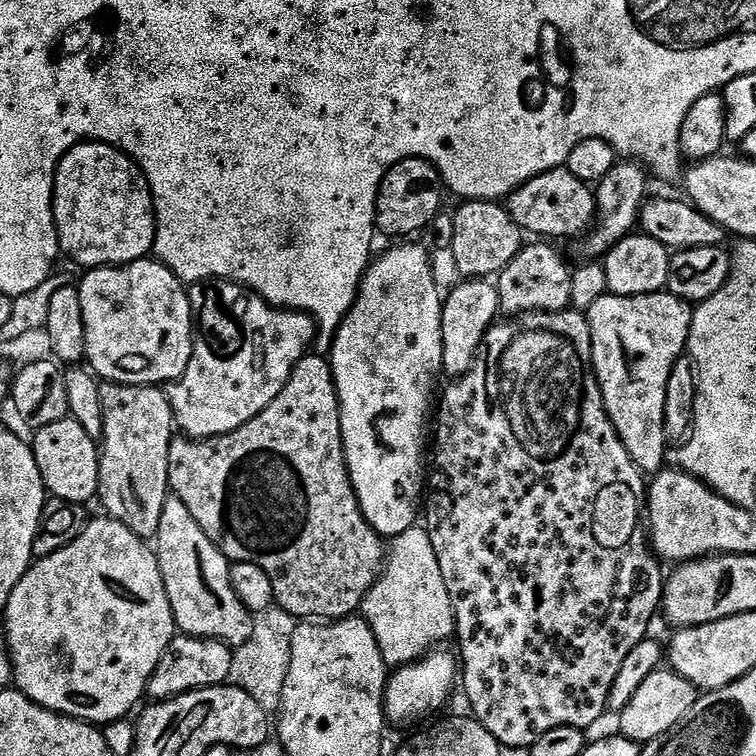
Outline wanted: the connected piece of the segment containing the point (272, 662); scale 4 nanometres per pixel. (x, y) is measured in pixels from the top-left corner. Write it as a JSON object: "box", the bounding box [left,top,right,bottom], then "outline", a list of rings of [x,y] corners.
{"box":[227,604,298,716],"outline":[[[275,604],[253,615],[250,638],[233,651],[227,681],[250,694],[254,702],[269,716],[279,713],[286,677],[290,670],[293,636],[298,620]]]}

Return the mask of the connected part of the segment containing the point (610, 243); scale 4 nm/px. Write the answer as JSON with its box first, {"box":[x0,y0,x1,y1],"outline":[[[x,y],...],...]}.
{"box":[571,159,650,262],"outline":[[[625,159],[617,162],[614,170],[606,174],[599,184],[595,185],[596,210],[598,219],[587,232],[575,237],[571,241],[572,252],[580,262],[596,262],[607,256],[608,251],[614,247],[622,237],[629,235],[637,227],[640,219],[640,207],[649,199],[648,180],[650,173],[643,164]]]}

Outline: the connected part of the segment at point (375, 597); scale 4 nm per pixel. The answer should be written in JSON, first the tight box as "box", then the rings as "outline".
{"box":[361,526,455,669],"outline":[[[414,526],[389,543],[384,572],[361,604],[363,619],[374,630],[383,660],[391,669],[423,659],[440,642],[455,635],[453,596],[442,575],[427,527]]]}

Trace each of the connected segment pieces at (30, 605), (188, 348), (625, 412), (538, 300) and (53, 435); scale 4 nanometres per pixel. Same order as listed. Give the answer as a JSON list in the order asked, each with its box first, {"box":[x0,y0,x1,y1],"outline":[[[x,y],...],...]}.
[{"box":[2,519,178,726],"outline":[[[89,519],[88,525],[82,530],[82,534],[78,534],[78,538],[74,538],[74,542],[62,546],[62,550],[54,554],[39,557],[27,574],[20,579],[18,586],[14,586],[10,594],[10,602],[2,613],[2,620],[4,620],[2,635],[8,642],[15,687],[25,696],[29,696],[35,704],[49,708],[51,712],[61,712],[64,716],[72,716],[75,720],[87,720],[88,723],[97,726],[107,726],[114,720],[125,719],[129,715],[128,711],[140,699],[145,699],[148,680],[154,674],[162,654],[167,650],[168,643],[178,632],[155,551],[131,532],[121,520],[103,519]]]},{"box":[78,258,194,386],"outline":[[[155,258],[136,260],[133,264],[109,266],[107,268],[94,268],[83,273],[84,281],[78,284],[80,289],[80,301],[82,302],[82,318],[86,326],[86,360],[91,371],[101,381],[114,384],[150,384],[164,386],[169,382],[180,379],[192,357],[192,341],[194,339],[194,317],[192,315],[192,303],[188,301],[189,289],[178,279],[177,276],[164,264]]]},{"box":[586,290,693,474],"outline":[[[667,290],[637,296],[635,300],[631,296],[609,294],[598,298],[594,306],[586,309],[592,339],[592,370],[596,373],[596,381],[600,383],[608,417],[618,438],[622,438],[622,446],[626,446],[632,461],[645,474],[655,474],[666,464],[664,447],[668,444],[668,436],[664,433],[664,411],[668,408],[668,383],[672,380],[672,371],[680,355],[683,357],[688,347],[693,311],[689,301]]]},{"box":[499,243,572,313],"outline":[[[525,243],[520,253],[510,262],[510,266],[499,273],[500,307],[505,313],[563,312],[571,305],[572,268],[564,261],[563,254],[548,244],[551,243]]]},{"box":[34,418,101,505],"outline":[[[71,418],[50,422],[50,426],[39,429],[35,436],[34,451],[45,489],[57,500],[82,505],[87,505],[88,500],[95,501],[100,490],[101,449],[97,441],[92,440],[77,420]]]}]

